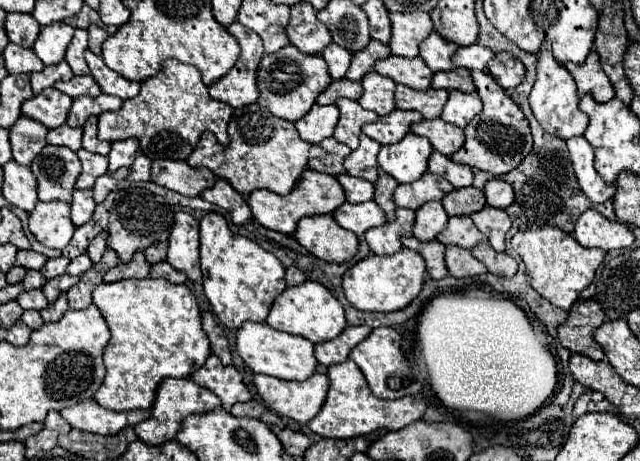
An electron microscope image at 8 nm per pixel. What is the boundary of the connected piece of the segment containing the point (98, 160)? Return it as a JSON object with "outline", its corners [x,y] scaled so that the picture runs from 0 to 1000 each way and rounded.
{"outline":[[[125,323],[119,332],[122,332],[125,349],[128,349],[128,375],[125,375],[122,393],[119,393],[119,410],[144,410],[147,393],[156,380],[169,375],[169,341],[144,336],[134,323]]]}

